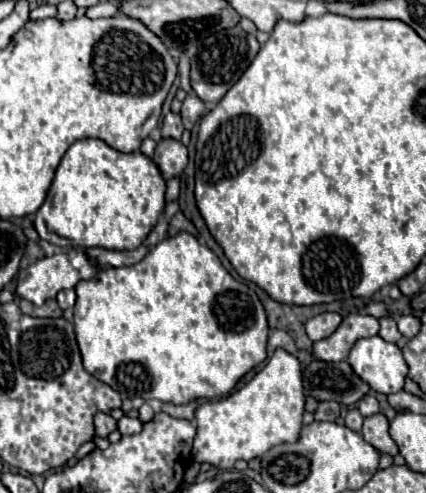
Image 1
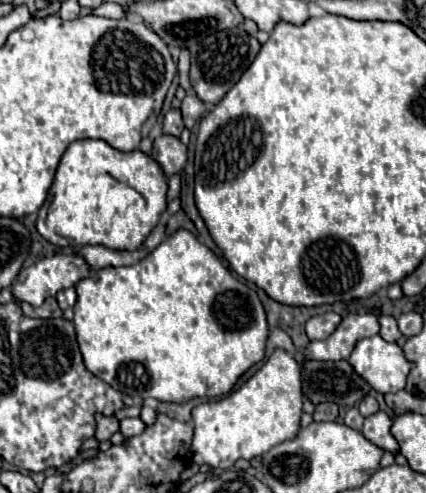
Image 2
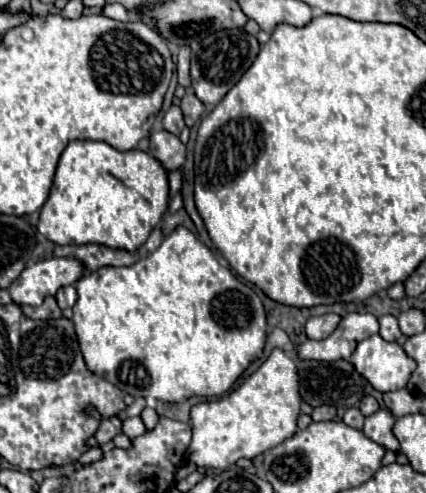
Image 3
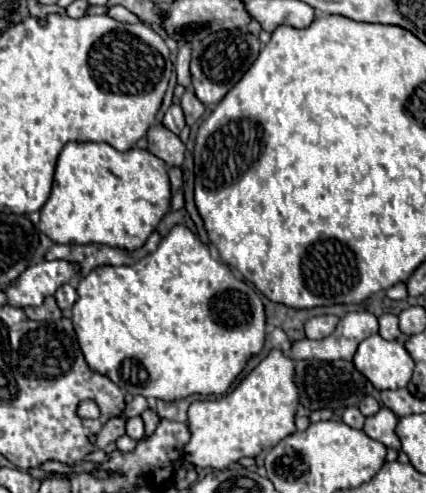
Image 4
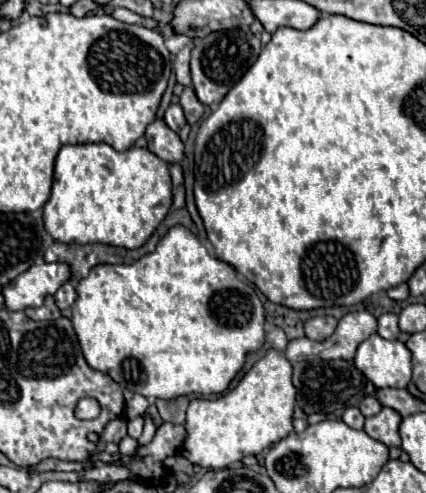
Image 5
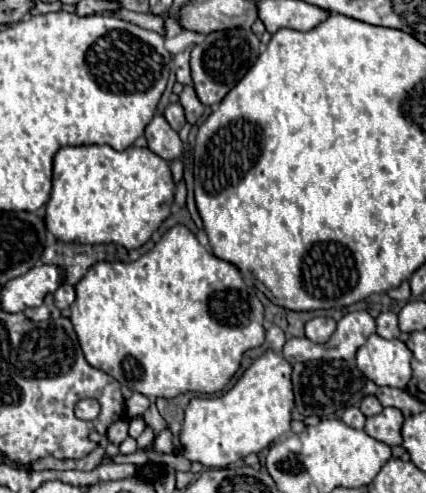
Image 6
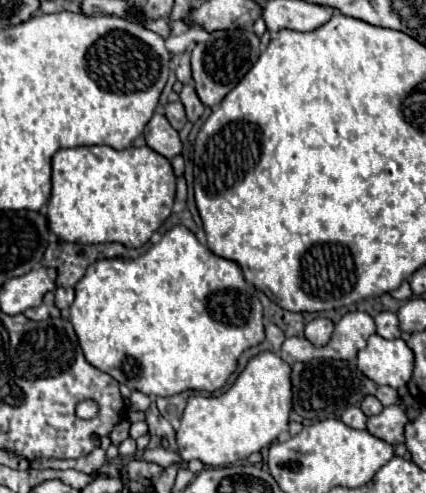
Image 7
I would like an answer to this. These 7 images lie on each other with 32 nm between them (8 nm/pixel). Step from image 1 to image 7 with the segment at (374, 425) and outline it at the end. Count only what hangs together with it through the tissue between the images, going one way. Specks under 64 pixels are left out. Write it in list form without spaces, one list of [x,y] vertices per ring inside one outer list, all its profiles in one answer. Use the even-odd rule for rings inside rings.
[[[388,406],[380,414],[368,418],[368,430],[386,440],[388,444],[400,444],[404,442],[404,426],[408,424],[406,412],[402,406]]]

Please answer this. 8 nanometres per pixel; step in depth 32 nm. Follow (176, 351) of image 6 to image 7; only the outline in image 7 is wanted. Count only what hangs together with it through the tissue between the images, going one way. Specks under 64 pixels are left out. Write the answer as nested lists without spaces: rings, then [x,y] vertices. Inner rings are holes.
[[[174,226],[172,230],[168,230],[160,242],[156,242],[146,254],[138,256],[136,260],[104,258],[104,260],[96,260],[94,264],[90,264],[84,278],[76,284],[76,300],[70,306],[70,322],[76,330],[80,348],[92,366],[110,374],[120,384],[126,384],[130,390],[140,390],[148,396],[174,396],[174,394],[180,394],[184,390],[204,390],[204,392],[220,390],[226,384],[226,380],[230,378],[230,374],[236,370],[238,356],[246,348],[252,348],[264,340],[262,304],[254,296],[252,286],[246,284],[240,266],[234,260],[216,256],[212,250],[208,250],[204,244],[200,244],[198,238],[186,226]]]

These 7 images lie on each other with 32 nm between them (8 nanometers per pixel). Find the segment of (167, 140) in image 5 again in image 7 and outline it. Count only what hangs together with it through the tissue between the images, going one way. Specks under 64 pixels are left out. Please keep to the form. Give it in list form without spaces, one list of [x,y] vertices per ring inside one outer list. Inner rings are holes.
[[[156,112],[152,116],[152,120],[146,124],[144,138],[152,150],[160,152],[166,158],[174,158],[182,150],[182,142],[178,138],[178,132],[168,124],[166,116],[160,112]]]

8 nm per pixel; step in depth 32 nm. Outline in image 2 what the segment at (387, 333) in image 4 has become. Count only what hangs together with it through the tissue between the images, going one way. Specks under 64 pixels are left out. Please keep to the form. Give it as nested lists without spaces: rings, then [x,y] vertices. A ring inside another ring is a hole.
[[[380,316],[380,336],[386,340],[386,342],[396,342],[402,332],[398,330],[398,324],[396,324],[396,318],[394,316]]]

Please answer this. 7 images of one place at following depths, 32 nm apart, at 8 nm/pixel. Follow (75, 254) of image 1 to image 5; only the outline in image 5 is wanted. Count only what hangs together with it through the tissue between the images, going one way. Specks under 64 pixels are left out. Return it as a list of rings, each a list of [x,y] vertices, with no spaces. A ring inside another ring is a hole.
[[[34,264],[28,272],[8,282],[2,290],[6,310],[36,308],[44,302],[46,294],[54,294],[64,282],[68,282],[68,268],[64,264]]]

